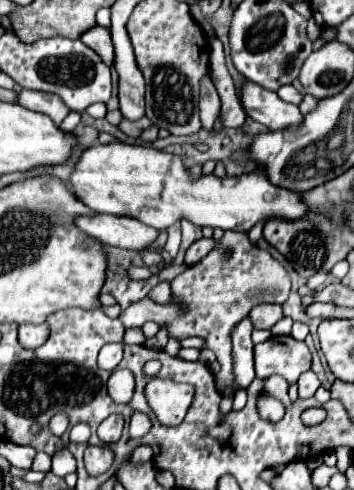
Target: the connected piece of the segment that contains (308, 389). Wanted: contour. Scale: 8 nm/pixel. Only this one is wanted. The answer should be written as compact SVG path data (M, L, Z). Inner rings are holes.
M312 370L304 372L300 376L300 380L298 380L298 394L300 394L300 398L312 398L314 392L318 390L318 386L320 386L318 376Z

